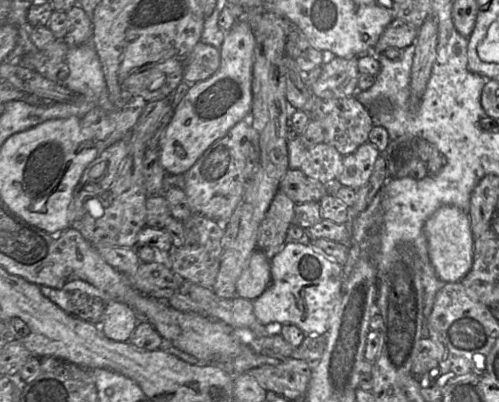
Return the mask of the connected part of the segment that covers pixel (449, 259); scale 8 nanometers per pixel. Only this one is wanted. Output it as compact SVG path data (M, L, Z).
M442 206L426 221L424 233L429 258L438 278L446 283L460 282L473 264L474 237L468 213L455 206Z

